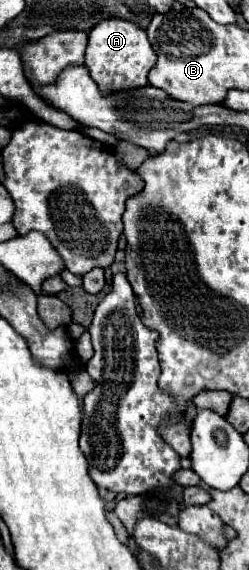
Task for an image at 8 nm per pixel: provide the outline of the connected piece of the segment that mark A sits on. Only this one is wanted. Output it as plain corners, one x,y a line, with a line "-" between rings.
109,17
99,21
89,31
89,45
85,51
85,65
91,73
91,79
97,81
99,89
103,93
111,93
117,89
133,89
133,87
143,87
147,83
147,73
155,65
155,51
147,39
147,33
131,23
123,21
119,17

